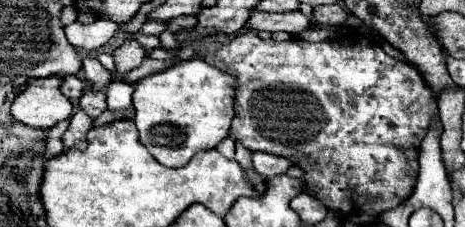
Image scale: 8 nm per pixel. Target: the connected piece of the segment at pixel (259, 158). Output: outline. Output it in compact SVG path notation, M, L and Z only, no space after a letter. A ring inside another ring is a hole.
M260 151L252 153L252 161L254 161L254 169L264 179L282 175L288 167L292 167L290 159L284 159L284 157L278 157L278 155L270 155L270 153L260 153Z

